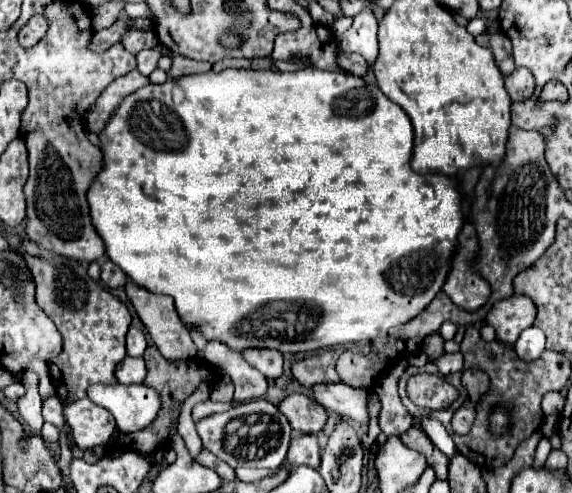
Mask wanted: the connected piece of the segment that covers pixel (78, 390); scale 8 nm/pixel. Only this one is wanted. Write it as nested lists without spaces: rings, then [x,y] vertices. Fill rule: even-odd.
[[[22,250],[16,252],[20,252],[22,258],[26,258],[26,266],[30,266],[38,306],[42,306],[46,316],[56,324],[64,340],[62,352],[48,362],[52,386],[60,400],[64,404],[80,400],[86,396],[86,388],[98,382],[116,384],[114,368],[126,356],[124,338],[132,320],[128,308],[100,282],[92,280],[82,262],[74,262],[58,254],[48,260],[30,256]]]

